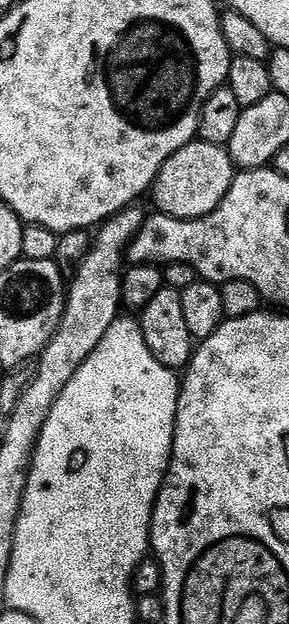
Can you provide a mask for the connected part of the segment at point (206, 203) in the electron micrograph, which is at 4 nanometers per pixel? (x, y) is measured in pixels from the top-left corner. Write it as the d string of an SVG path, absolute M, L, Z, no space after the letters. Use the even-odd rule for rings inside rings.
M193 140L162 164L152 184L150 198L156 201L155 209L159 213L175 218L201 218L218 208L237 173L237 167L225 147Z

